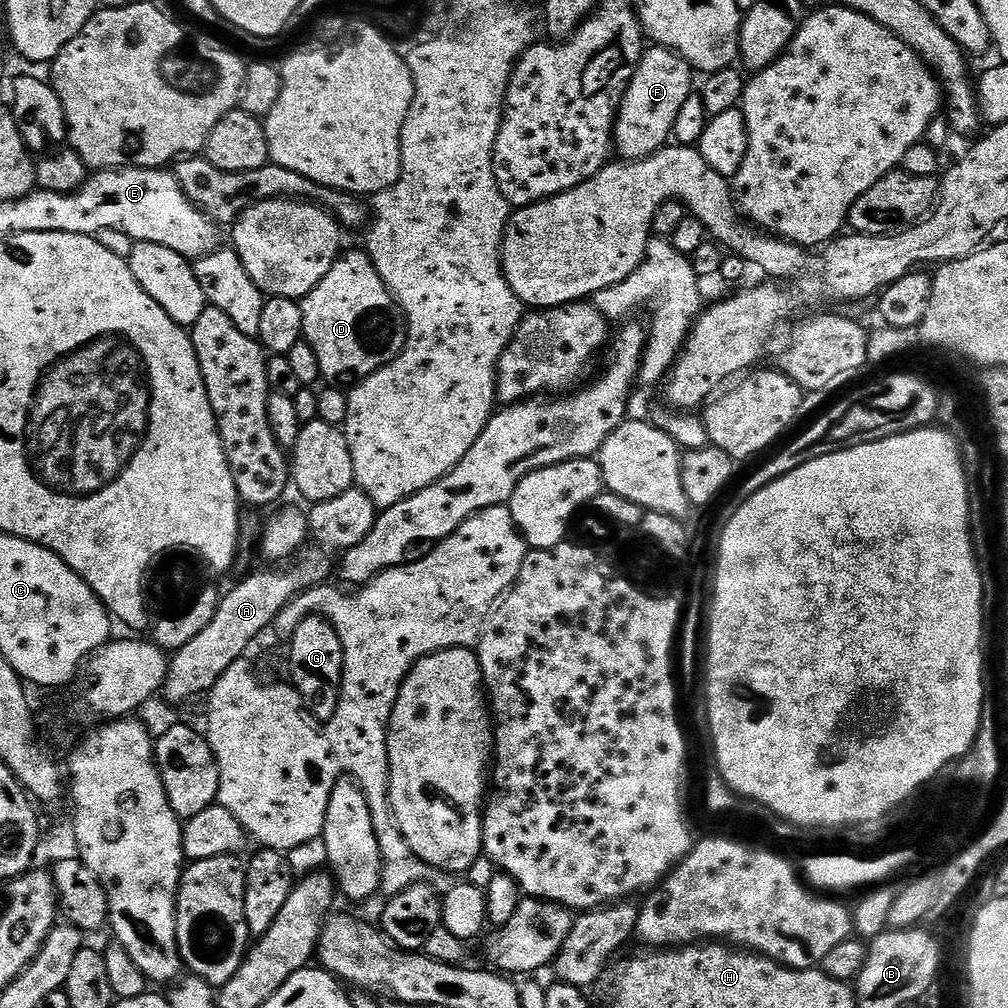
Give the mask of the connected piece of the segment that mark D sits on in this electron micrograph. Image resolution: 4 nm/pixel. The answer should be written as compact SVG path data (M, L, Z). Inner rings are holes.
M345 251L330 266L330 274L299 301L303 339L318 354L323 383L352 386L372 376L404 353L408 326L391 290L382 282L367 251Z

